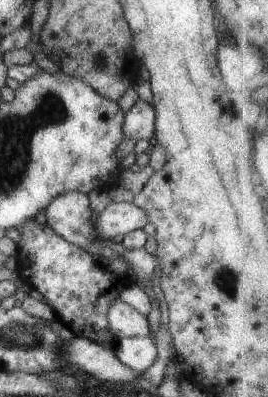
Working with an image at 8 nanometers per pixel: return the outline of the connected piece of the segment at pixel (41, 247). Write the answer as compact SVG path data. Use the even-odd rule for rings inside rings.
M35 220L25 221L17 227L21 231L16 254L19 278L45 298L56 320L75 336L113 350L114 336L106 314L130 281L99 264L90 252L68 243L49 225L39 225Z

